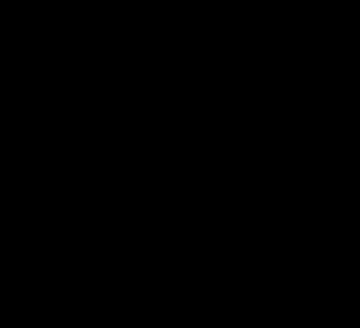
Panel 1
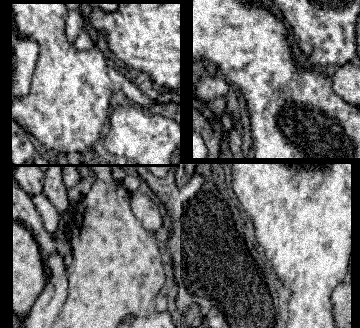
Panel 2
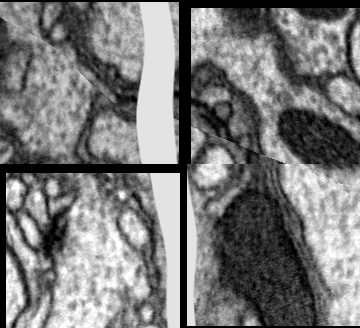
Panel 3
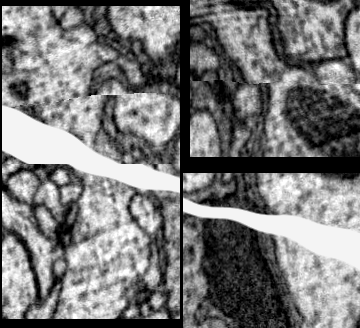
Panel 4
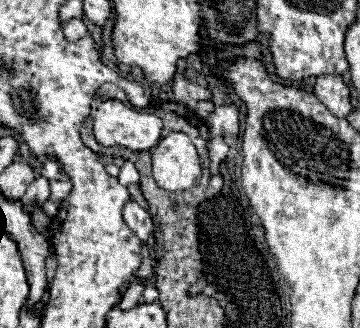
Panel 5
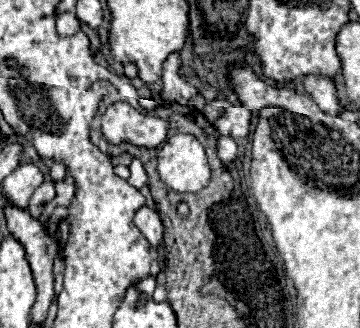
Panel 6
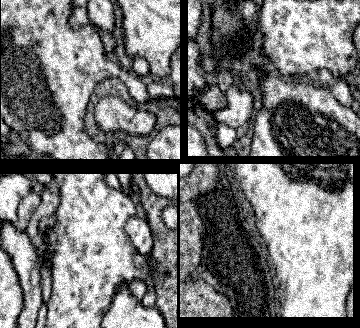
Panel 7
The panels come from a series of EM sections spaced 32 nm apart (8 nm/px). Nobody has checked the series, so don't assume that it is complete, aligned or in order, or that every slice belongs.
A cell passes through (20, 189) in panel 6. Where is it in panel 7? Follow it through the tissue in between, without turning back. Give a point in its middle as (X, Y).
(5, 198)

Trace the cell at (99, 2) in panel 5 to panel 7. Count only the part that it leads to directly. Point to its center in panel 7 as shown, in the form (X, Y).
(101, 9)

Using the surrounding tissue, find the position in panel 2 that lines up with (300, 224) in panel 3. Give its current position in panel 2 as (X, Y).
(252, 225)

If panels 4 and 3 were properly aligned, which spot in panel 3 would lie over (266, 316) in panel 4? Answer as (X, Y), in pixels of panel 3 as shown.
(286, 293)

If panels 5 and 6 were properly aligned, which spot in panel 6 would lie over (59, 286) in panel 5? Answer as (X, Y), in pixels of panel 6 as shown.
(68, 288)

